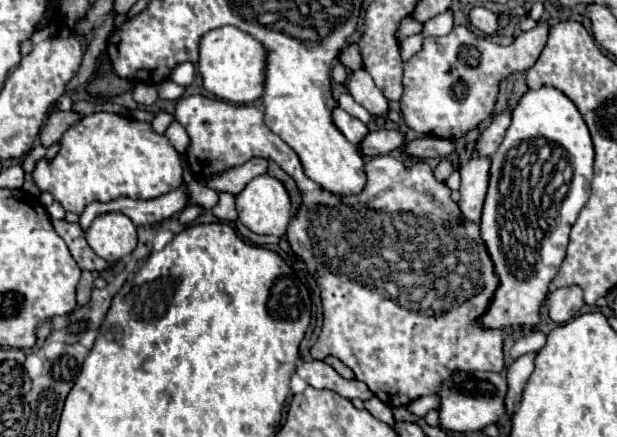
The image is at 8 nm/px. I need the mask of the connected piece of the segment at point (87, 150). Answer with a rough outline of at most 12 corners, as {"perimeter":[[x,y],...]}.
{"perimeter":[[83,117],[33,179],[65,211],[183,185],[151,123]]}

